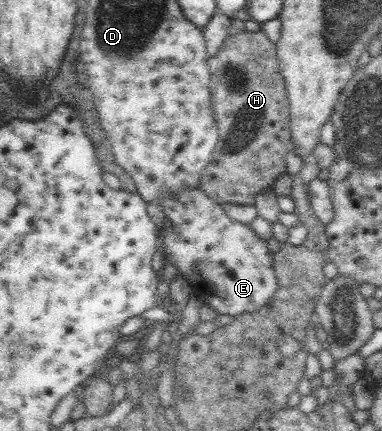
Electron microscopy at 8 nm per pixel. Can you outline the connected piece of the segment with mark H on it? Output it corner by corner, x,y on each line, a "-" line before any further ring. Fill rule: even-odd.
243,30
228,36
216,56
210,57
211,74
210,104
219,130
219,140
212,152
212,161
200,177
200,188
214,201
252,205
255,197
273,187
275,181
289,172
286,157
293,148
290,129
290,108
287,100
285,78
277,63
277,46
266,37
263,30
248,32

